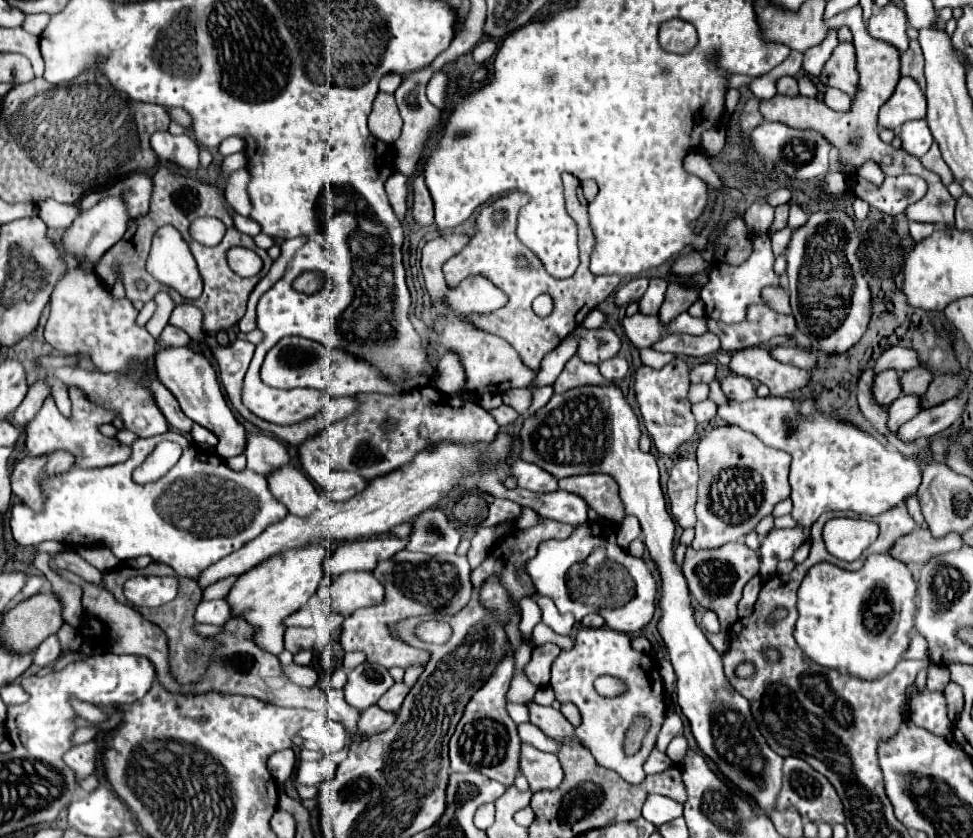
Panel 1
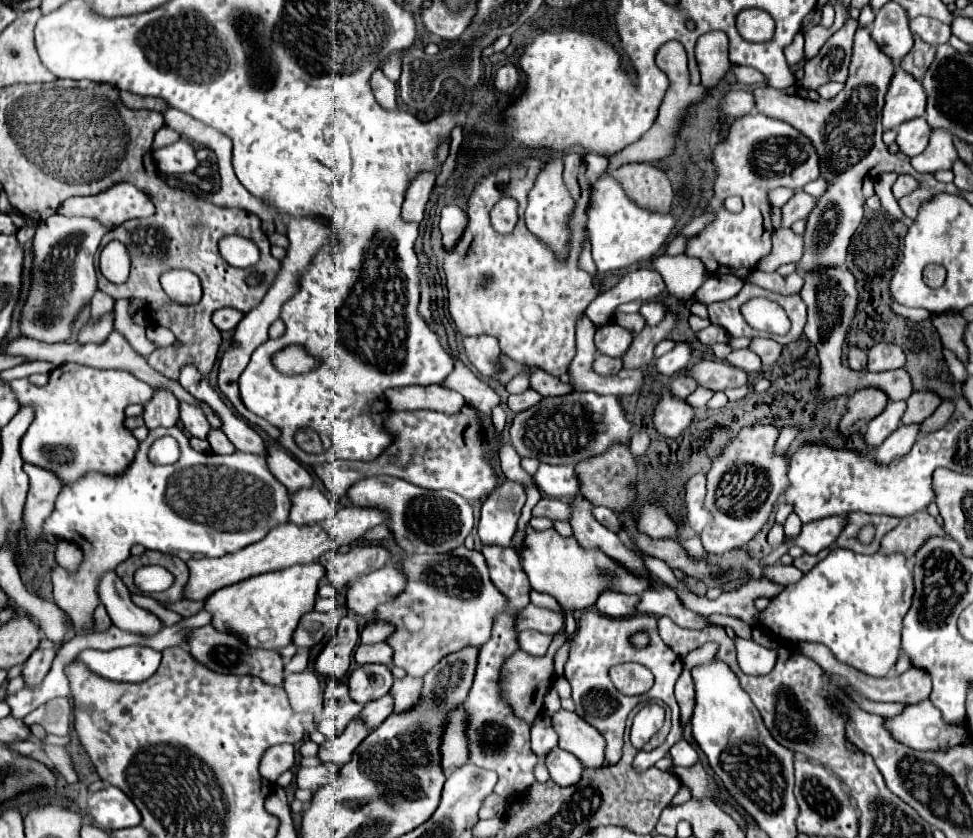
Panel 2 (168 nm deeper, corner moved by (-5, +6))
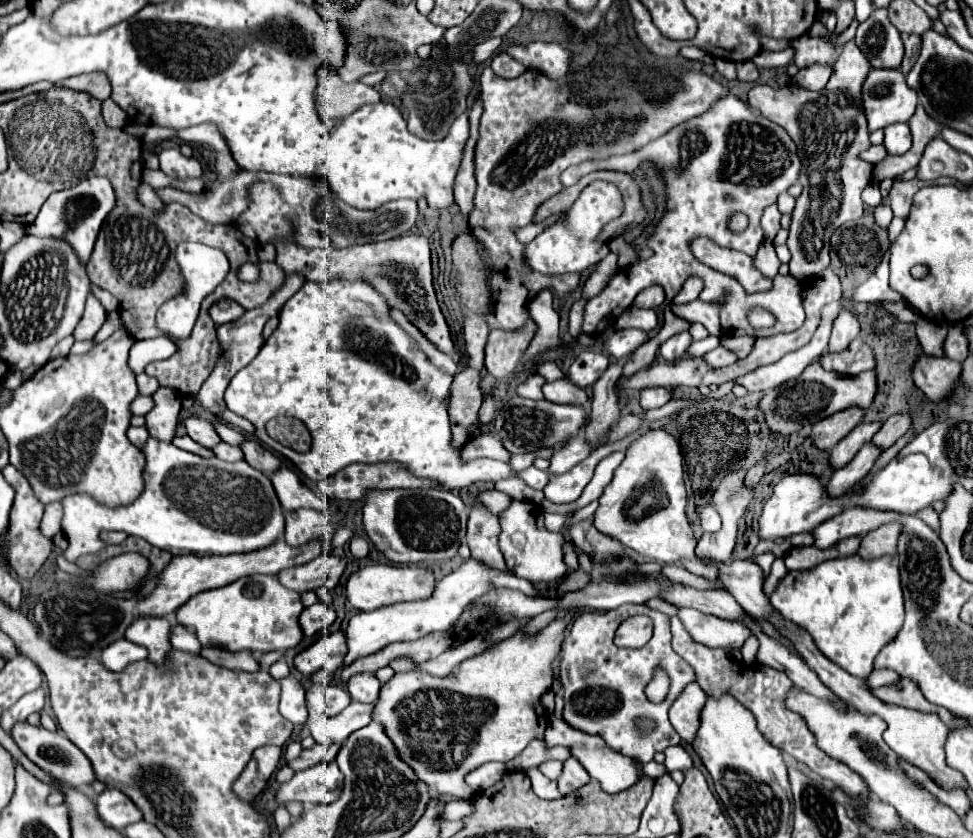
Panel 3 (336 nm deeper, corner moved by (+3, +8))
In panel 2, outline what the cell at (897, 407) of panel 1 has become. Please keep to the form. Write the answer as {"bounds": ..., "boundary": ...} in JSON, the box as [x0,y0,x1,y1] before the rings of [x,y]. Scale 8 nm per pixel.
{"bounds":[864,401,906,447],"boundary":[[[906,401],[888,403],[886,409],[868,423],[868,429],[864,433],[864,443],[868,447],[878,447],[892,431],[896,431],[904,411],[906,411]]]}

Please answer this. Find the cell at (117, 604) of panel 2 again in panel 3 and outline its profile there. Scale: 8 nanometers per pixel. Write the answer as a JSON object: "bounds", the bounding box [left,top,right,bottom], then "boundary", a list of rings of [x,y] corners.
{"bounds":[124,615,170,661],"boundary":[[[142,615],[134,619],[124,637],[132,643],[138,643],[150,651],[148,661],[166,661],[166,653],[170,653],[170,623],[164,617],[150,617]]]}

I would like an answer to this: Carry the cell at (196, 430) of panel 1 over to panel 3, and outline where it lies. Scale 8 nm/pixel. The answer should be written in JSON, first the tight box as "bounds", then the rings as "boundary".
{"bounds":[212,443,242,461],"boundary":[[[218,443],[216,447],[212,447],[214,455],[218,459],[224,459],[224,461],[240,461],[242,459],[242,451],[240,447],[234,447],[234,445],[228,445],[228,443]]]}

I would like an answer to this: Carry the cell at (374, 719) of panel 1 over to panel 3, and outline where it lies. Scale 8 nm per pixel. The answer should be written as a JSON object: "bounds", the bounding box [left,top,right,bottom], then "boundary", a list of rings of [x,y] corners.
{"bounds":[290,743,340,771],"boundary":[[[316,743],[314,747],[304,749],[304,751],[300,753],[300,757],[290,763],[290,767],[292,767],[294,771],[302,771],[302,769],[306,769],[306,767],[314,767],[314,765],[324,763],[324,761],[334,761],[338,749],[340,749],[340,743],[334,743],[334,745],[330,745],[330,747]]]}

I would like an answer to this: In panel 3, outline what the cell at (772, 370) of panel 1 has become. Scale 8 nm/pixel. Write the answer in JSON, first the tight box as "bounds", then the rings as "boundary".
{"bounds":[704,345,738,369],"boundary":[[[718,345],[714,351],[706,353],[704,359],[706,359],[710,365],[714,365],[716,369],[718,369],[718,367],[728,367],[728,365],[732,365],[732,363],[738,361],[738,357],[736,357],[730,349],[726,349],[724,345]]]}

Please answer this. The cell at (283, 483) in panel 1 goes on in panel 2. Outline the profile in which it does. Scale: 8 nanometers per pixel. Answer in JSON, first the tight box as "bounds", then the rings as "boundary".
{"bounds":[290,487,336,525],"boundary":[[[316,487],[300,489],[290,499],[292,499],[290,523],[294,521],[296,525],[320,523],[322,519],[328,519],[336,511],[332,501],[320,489],[316,489]]]}

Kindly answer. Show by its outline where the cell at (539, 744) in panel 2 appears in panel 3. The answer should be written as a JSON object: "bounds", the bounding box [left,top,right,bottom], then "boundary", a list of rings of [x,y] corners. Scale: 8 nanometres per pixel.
{"bounds":[506,741,570,771],"boundary":[[[532,741],[524,753],[520,753],[516,759],[508,761],[506,767],[508,771],[518,771],[518,769],[526,769],[526,767],[538,767],[544,761],[552,761],[552,759],[560,759],[564,761],[566,757],[570,757],[570,751],[566,747],[546,747],[546,741]]]}

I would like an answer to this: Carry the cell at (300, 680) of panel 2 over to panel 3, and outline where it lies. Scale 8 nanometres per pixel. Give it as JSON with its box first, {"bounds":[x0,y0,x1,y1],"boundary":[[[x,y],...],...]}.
{"bounds":[280,675,306,725],"boundary":[[[288,675],[280,681],[282,685],[282,697],[280,697],[280,713],[294,725],[304,725],[306,723],[306,705],[304,705],[304,687],[302,683],[294,677]]]}

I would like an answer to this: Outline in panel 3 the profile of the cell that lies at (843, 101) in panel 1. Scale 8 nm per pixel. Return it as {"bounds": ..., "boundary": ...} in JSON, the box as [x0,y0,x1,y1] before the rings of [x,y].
{"bounds":[794,67,832,91],"boundary":[[[812,67],[812,69],[804,69],[804,71],[800,69],[798,75],[794,77],[794,81],[796,81],[800,87],[808,89],[808,91],[822,91],[822,89],[826,87],[830,75],[832,75],[832,69]]]}

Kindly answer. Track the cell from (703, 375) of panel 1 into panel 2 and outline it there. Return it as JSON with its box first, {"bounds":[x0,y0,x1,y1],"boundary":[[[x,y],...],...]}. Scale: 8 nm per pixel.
{"bounds":[670,377,698,399],"boundary":[[[678,377],[676,381],[670,383],[670,391],[672,391],[676,397],[680,397],[680,399],[686,399],[696,387],[698,387],[698,385],[696,385],[694,379],[690,379],[690,377]]]}

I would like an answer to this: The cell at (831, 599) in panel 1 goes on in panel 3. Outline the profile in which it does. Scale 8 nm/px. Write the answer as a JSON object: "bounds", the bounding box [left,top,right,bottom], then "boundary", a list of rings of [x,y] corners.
{"bounds":[770,555,904,679],"boundary":[[[848,555],[824,561],[810,571],[788,571],[770,603],[786,621],[808,631],[832,663],[860,679],[868,679],[876,655],[898,635],[904,621],[900,573],[890,555],[870,561]]]}

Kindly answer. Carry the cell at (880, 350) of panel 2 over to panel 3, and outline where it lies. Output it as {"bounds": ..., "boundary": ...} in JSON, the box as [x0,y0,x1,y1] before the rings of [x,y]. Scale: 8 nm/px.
{"bounds":[820,339,876,375],"boundary":[[[854,339],[846,353],[824,353],[820,363],[826,367],[826,371],[836,371],[840,375],[858,375],[876,367],[874,351],[862,343],[862,339]]]}

